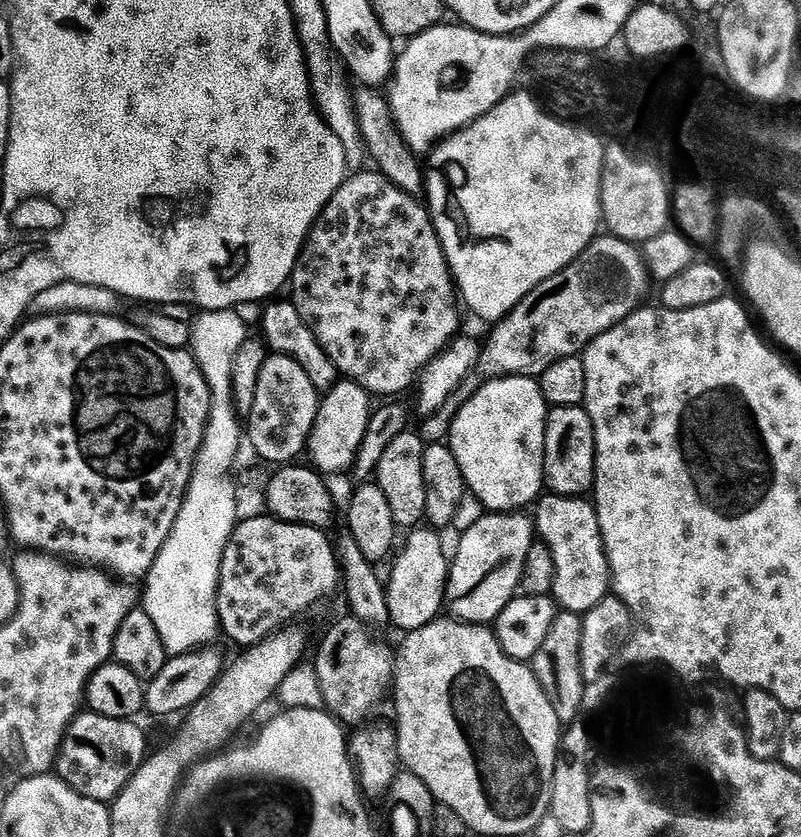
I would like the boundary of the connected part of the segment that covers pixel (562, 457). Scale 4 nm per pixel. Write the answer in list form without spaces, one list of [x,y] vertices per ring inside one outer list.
[[[587,407],[552,408],[546,426],[544,447],[544,479],[547,487],[558,496],[587,497],[596,482],[596,439],[594,422]]]

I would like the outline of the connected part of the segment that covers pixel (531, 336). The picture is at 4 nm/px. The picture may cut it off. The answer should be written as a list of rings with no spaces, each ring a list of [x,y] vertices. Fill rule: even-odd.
[[[611,234],[597,235],[592,245],[570,266],[566,266],[554,278],[546,278],[518,306],[495,325],[496,328],[488,336],[488,341],[483,341],[480,349],[480,357],[476,360],[474,376],[477,381],[487,382],[498,380],[501,376],[531,376],[539,378],[554,362],[562,358],[580,356],[584,349],[594,342],[606,330],[618,326],[630,314],[634,314],[637,308],[645,303],[644,295],[648,292],[648,280],[650,273],[648,265],[644,263],[641,249],[635,244],[629,244],[626,240],[619,240]]]

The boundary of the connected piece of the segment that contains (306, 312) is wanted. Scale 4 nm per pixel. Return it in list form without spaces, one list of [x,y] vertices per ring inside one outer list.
[[[360,170],[349,175],[343,186],[334,194],[334,198],[330,198],[330,202],[322,210],[316,223],[312,225],[308,241],[304,243],[296,269],[292,272],[290,299],[292,305],[298,310],[298,314],[302,314],[306,326],[310,326],[314,338],[318,338],[322,350],[326,350],[330,362],[334,362],[334,366],[343,379],[353,380],[373,397],[396,398],[399,397],[396,396],[399,392],[406,391],[411,384],[413,387],[419,381],[424,369],[444,352],[453,340],[457,339],[459,332],[456,331],[460,328],[460,312],[456,309],[458,289],[452,279],[452,271],[448,268],[440,239],[432,225],[432,215],[427,207],[417,197],[406,194],[398,186],[394,186],[394,182],[386,179],[379,170],[368,171]]]

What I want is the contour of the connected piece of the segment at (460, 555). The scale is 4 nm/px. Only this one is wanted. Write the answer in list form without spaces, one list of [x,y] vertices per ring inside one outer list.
[[[488,512],[460,537],[448,570],[446,608],[466,624],[491,625],[520,592],[526,558],[538,533],[531,515],[519,512]]]

